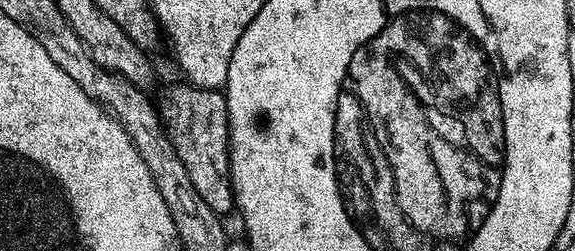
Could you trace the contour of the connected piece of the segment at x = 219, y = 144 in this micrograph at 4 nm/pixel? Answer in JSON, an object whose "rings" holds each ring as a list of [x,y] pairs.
{"rings":[[[184,84],[172,86],[158,102],[158,113],[165,130],[168,131],[170,144],[178,152],[178,160],[186,164],[190,180],[198,196],[215,214],[227,216],[236,206],[236,194],[232,190],[230,176],[230,136],[228,119],[230,111],[228,99],[219,89]]]}

